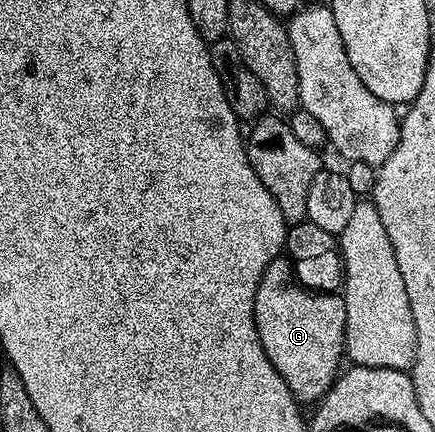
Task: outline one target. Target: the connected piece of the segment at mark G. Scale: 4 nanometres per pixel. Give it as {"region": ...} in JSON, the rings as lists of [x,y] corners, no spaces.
{"region":[[[281,256],[265,268],[258,280],[254,324],[270,364],[274,364],[278,376],[286,380],[297,402],[319,403],[336,383],[342,370],[340,361],[346,358],[346,304],[343,297],[336,292],[307,290],[296,281],[291,262]]]}

